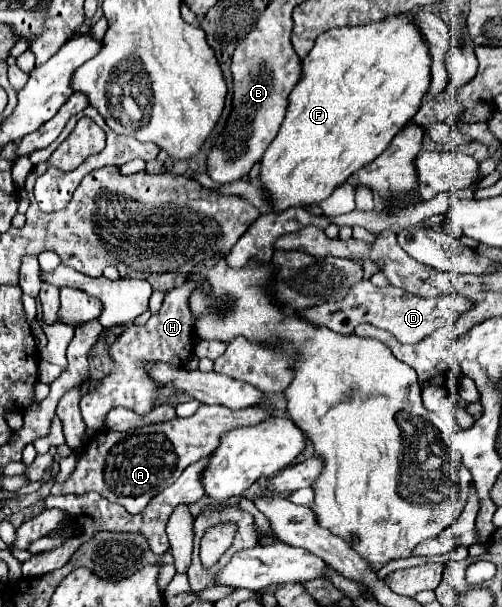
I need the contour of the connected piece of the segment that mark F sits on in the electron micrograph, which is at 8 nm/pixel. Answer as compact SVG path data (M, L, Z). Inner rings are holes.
M388 16L380 22L368 24L368 26L350 26L350 28L332 28L324 34L320 34L314 42L314 48L310 50L310 54L304 58L304 76L298 82L298 86L292 90L290 94L290 104L288 104L288 112L286 118L278 130L278 136L270 142L268 150L264 152L262 160L260 160L260 182L264 186L264 194L270 200L270 210L272 212L282 212L288 208L296 208L296 206L316 206L322 200L326 200L340 184L344 184L348 180L348 176L352 176L354 172L358 172L360 168L364 168L366 164L370 164L376 156L380 156L390 140L406 126L406 122L410 122L414 118L414 114L418 112L424 94L428 92L430 86L430 56L428 56L428 46L422 40L422 36L418 34L418 28L404 16Z

